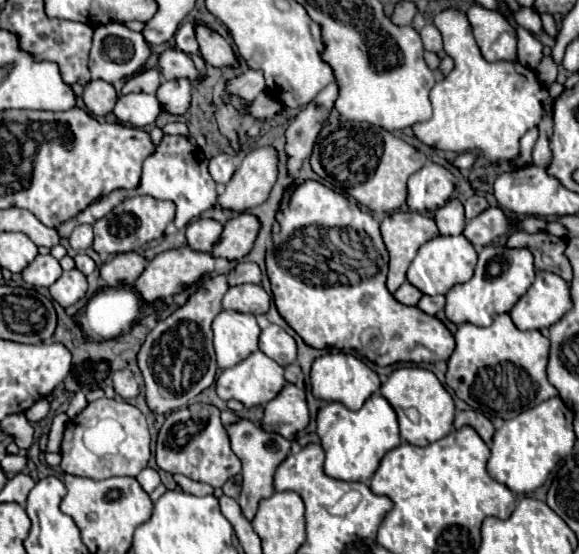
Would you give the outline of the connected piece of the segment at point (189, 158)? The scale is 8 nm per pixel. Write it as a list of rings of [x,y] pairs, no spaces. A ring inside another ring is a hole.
[[[166,135],[160,147],[156,149],[156,153],[144,161],[144,173],[138,189],[134,189],[134,193],[122,193],[122,199],[136,193],[146,193],[156,199],[174,201],[176,203],[174,225],[178,229],[186,227],[192,219],[200,217],[202,211],[210,209],[216,203],[216,183],[210,177],[206,165],[208,165],[208,159],[200,151],[200,147],[190,143],[186,137]]]

